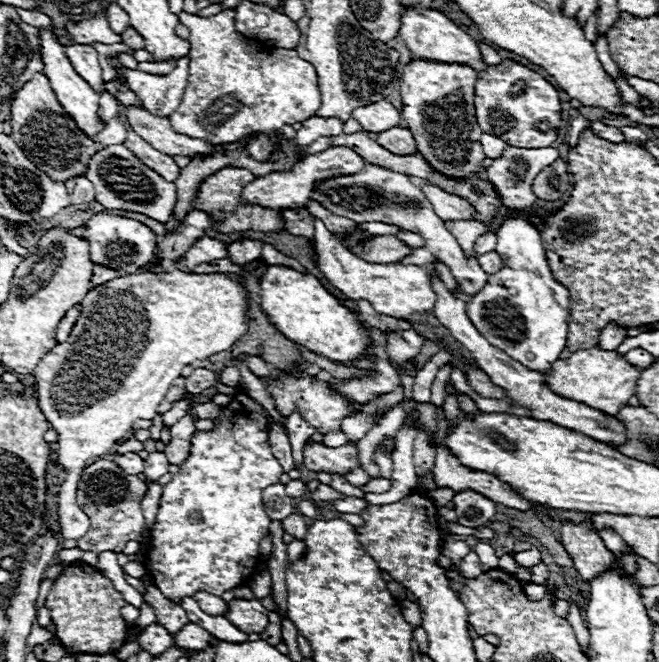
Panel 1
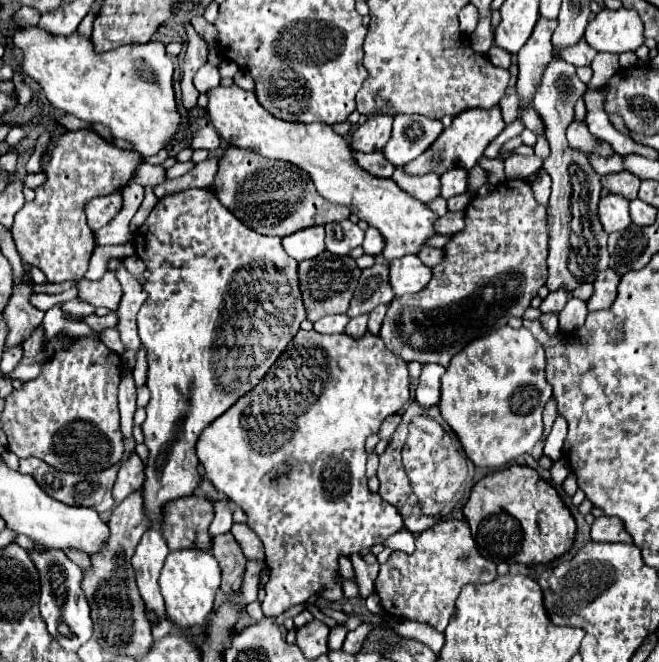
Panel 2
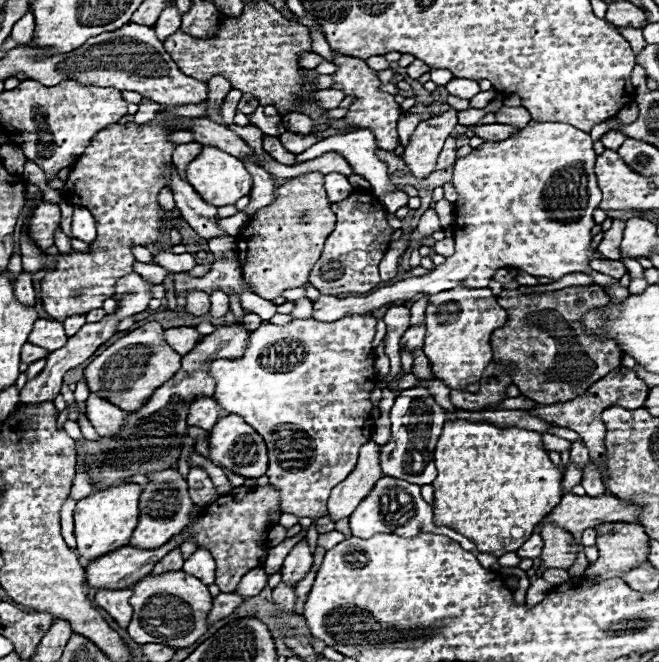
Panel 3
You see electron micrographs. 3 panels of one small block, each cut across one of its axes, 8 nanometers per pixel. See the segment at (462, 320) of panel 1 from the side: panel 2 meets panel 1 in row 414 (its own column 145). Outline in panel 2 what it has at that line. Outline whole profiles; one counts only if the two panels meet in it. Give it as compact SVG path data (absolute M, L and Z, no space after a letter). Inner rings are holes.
M148 528L136 548L136 554L132 556L132 566L136 572L136 582L140 596L146 604L146 610L156 614L156 622L152 624L152 634L156 640L172 634L174 624L166 618L164 598L160 594L158 576L164 564L164 558L168 554L168 546L160 534L158 528Z

